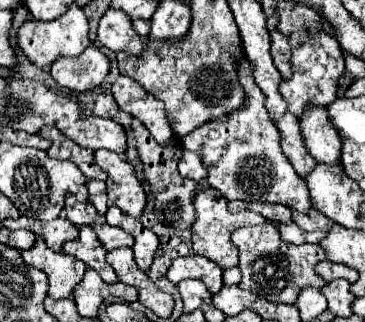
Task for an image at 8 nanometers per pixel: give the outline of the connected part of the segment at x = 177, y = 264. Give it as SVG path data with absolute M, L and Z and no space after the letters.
M187 255L187 257L177 257L171 263L167 271L167 279L175 285L183 279L199 279L207 285L209 293L215 295L223 287L223 269L207 257Z

